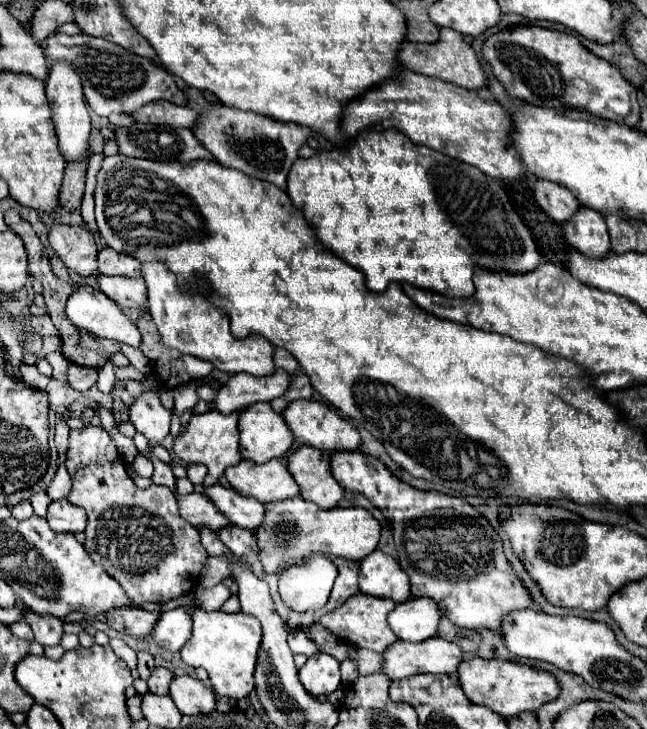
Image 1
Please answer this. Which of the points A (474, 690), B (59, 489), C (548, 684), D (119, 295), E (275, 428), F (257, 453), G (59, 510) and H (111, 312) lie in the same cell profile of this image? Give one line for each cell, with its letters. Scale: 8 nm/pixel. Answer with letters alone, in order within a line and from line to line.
A C
B
D
E F
G
H

